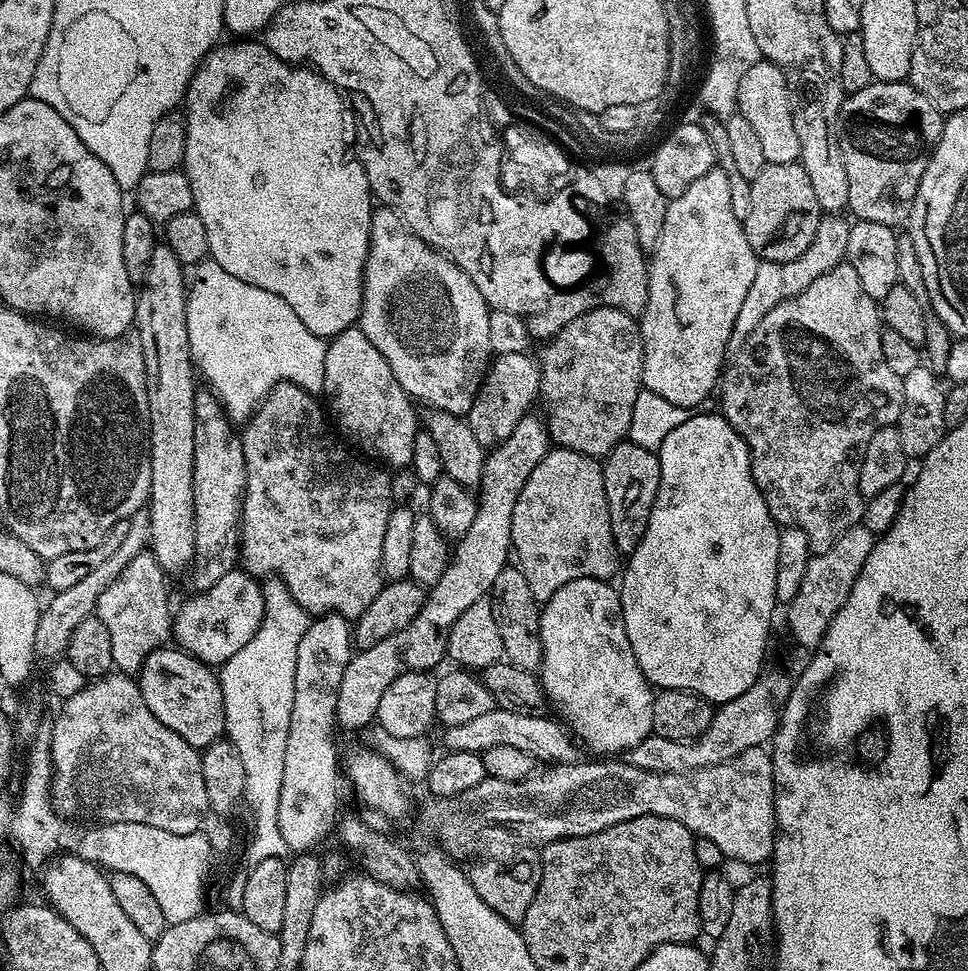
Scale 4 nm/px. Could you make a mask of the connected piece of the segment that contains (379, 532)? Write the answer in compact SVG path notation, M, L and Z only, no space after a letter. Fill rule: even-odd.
M285 382L272 388L263 404L252 413L252 419L243 425L244 434L242 433L239 439L240 449L244 452L244 461L246 462L246 486L244 487L244 515L242 517L240 555L243 567L251 572L253 576L260 578L265 574L275 574L279 579L284 580L293 598L309 614L340 613L347 621L355 622L362 614L362 610L366 610L366 606L370 606L370 602L374 602L374 598L378 598L382 587L382 573L380 570L382 538L386 538L386 522L390 518L394 507L392 476L383 467L377 466L364 458L355 460L350 453L336 448L337 437L335 435L332 437L328 433L327 423L329 424L329 421L326 419L325 409L313 393L302 390L296 384Z

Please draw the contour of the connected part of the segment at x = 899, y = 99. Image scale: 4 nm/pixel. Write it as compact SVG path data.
M894 80L873 82L870 86L866 86L866 90L853 92L845 99L843 106L840 107L840 145L844 155L846 178L850 181L850 198L848 199L847 211L849 213L853 212L853 217L856 220L882 222L882 226L890 226L893 229L907 221L914 206L914 198L918 194L918 186L922 182L922 174L926 174L926 166L930 162L932 151L936 148L936 143L940 141L940 135L944 129L944 121L945 117L932 105L930 98L926 98L913 84L907 82L897 82Z

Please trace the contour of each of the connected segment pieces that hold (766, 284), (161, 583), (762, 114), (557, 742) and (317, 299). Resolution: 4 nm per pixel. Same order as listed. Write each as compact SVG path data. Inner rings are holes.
M844 218L821 219L818 230L814 230L814 242L810 242L810 246L806 246L806 250L798 254L798 258L790 262L761 260L757 263L754 282L750 282L750 291L742 301L738 318L734 318L734 330L730 334L728 343L729 349L735 350L742 347L746 338L754 334L754 326L758 326L758 322L762 322L762 318L766 318L770 310L802 294L802 290L806 290L810 282L817 281L818 278L822 278L822 274L826 274L826 270L834 270L834 266L842 263L846 257L846 241L850 239L850 224L849 221L840 219Z
M145 550L138 554L138 558L128 563L126 570L122 570L122 574L118 574L118 578L114 578L114 582L110 582L106 590L102 590L102 598L98 598L96 603L95 615L99 616L102 626L110 630L112 663L117 673L139 673L146 658L150 658L154 650L165 647L173 639L174 616L170 608L168 612L168 580L169 577L162 570L162 566L158 566L153 552Z
M761 58L738 82L738 114L750 121L770 164L795 164L800 158L798 133L794 130L792 107L788 97L788 83L778 66Z
M502 707L490 709L487 714L473 718L470 722L462 722L462 726L444 728L442 740L444 748L450 752L478 752L483 754L494 746L514 746L517 750L526 750L533 761L548 760L549 765L554 764L579 764L582 751L579 743L572 744L574 736L563 723L551 720L551 715L534 716L532 714L514 714Z
M244 38L239 42L232 42L236 44L221 43L204 57L193 74L186 97L188 116L186 115L186 150L182 170L186 178L190 178L190 190L194 190L192 207L205 226L210 259L218 262L218 266L222 266L226 274L242 278L242 282L250 282L250 286L270 290L270 294L278 294L278 298L285 300L290 310L294 310L294 314L302 318L302 326L306 326L310 334L331 338L342 330L353 327L360 319L360 307L364 298L364 267L370 246L370 222L374 211L372 187L368 185L364 165L359 159L347 160L344 157L346 100L340 89L311 67L287 64L273 54L267 44L255 44L256 42L255 39Z

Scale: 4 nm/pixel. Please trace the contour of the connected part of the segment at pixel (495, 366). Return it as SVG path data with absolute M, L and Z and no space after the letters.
M525 352L504 354L496 356L489 365L474 404L466 417L474 438L485 448L496 447L508 438L514 426L529 413L529 407L541 393L543 371L541 365L530 357L531 355Z

